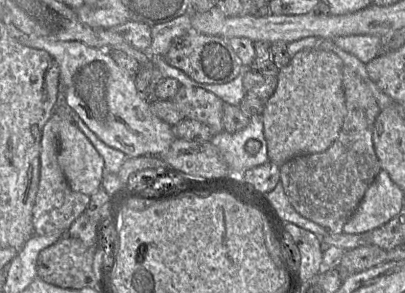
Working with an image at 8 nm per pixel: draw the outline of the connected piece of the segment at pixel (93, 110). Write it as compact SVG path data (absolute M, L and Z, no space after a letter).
M16 34L26 46L48 52L58 63L60 80L65 86L66 102L88 128L107 146L123 152L127 157L158 156L165 153L175 140L173 127L158 118L151 109L151 100L136 88L133 79L119 67L104 48L89 47L79 41L62 41L43 36Z

